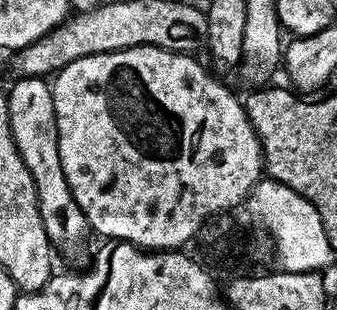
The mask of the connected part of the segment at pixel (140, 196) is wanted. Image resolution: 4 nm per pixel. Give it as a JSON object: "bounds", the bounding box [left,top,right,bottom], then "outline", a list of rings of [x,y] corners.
{"bounds":[51,46,262,250],"outline":[[[139,46],[115,50],[94,56],[82,56],[82,60],[74,60],[74,64],[66,64],[51,79],[52,99],[54,112],[58,124],[58,152],[62,160],[62,168],[66,172],[66,180],[72,189],[74,200],[82,208],[89,227],[96,230],[104,240],[130,242],[134,246],[146,250],[176,250],[195,236],[196,232],[210,219],[213,219],[219,210],[232,210],[240,201],[251,195],[253,186],[262,177],[262,155],[260,141],[252,130],[250,120],[244,111],[244,103],[235,98],[218,79],[204,71],[204,66],[190,54],[179,54],[163,50],[157,46]]]}

